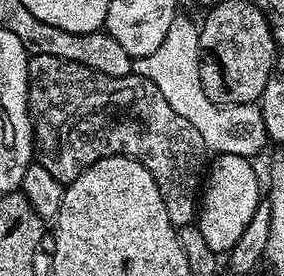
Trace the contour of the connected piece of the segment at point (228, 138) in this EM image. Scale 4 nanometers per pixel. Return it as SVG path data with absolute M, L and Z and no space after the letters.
M177 16L173 24L169 24L169 33L160 46L149 56L134 59L134 73L140 74L145 80L157 84L157 92L165 96L165 101L173 107L177 116L182 116L197 128L201 140L205 140L208 151L212 155L232 154L254 159L255 154L263 150L263 142L268 141L265 120L258 105L219 106L209 96L205 96L205 88L201 88L201 40L199 39L200 23L191 18Z

